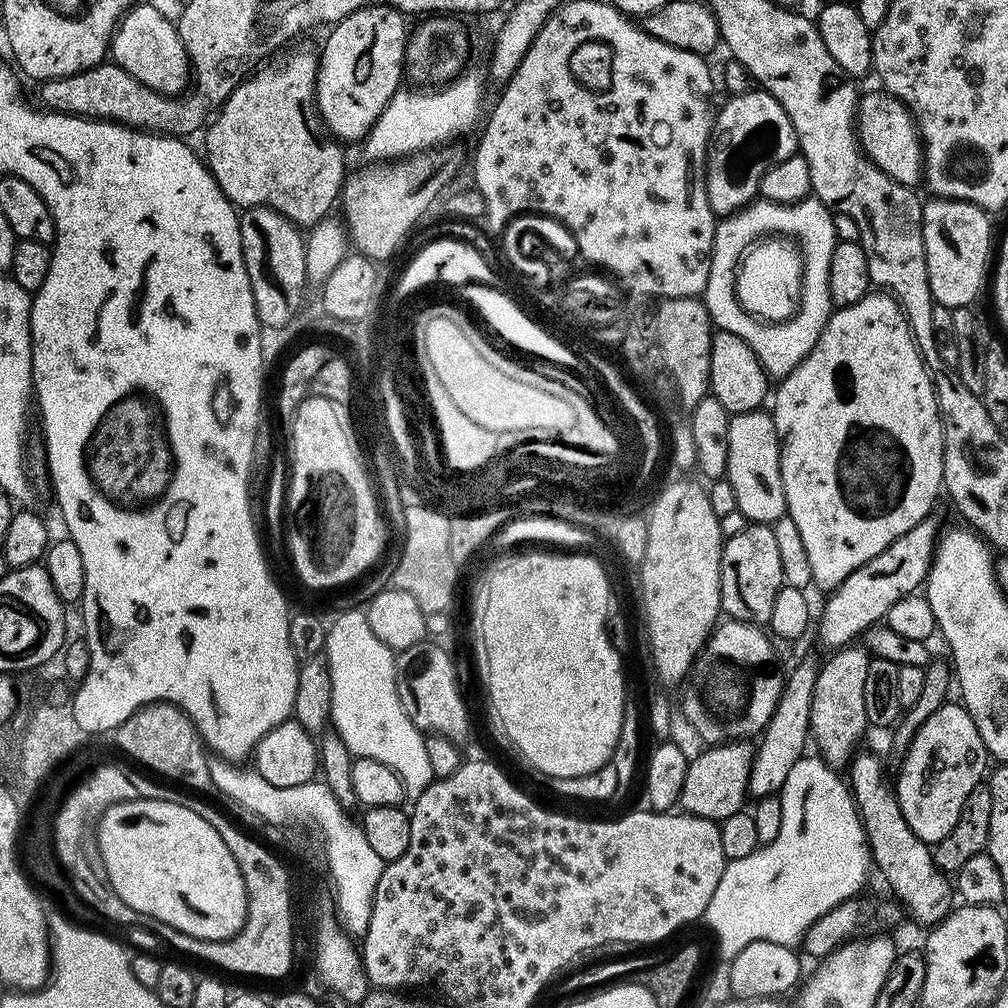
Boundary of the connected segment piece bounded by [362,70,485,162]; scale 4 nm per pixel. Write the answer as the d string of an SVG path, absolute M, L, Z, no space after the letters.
M468 70L435 90L396 91L363 141L362 147L369 156L367 159L372 162L392 162L455 141L452 139L468 131L480 116L485 80L481 76Z

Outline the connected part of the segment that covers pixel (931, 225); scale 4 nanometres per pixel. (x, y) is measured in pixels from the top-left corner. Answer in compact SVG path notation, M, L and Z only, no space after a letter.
M932 198L929 201L924 204L924 245L932 299L950 309L968 308L979 294L980 287L983 284L985 287L986 273L990 268L994 232L992 236L989 213L965 200Z

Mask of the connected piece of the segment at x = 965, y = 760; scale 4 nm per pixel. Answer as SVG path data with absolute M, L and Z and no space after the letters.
M945 702L938 710L934 710L934 714L930 714L930 718L926 718L926 722L920 724L911 744L903 753L904 765L900 768L900 777L894 780L896 801L900 803L910 830L914 830L914 834L918 834L918 838L929 846L934 846L946 838L950 830L954 830L964 814L964 803L966 798L970 798L970 790L982 783L990 768L990 757L982 742L982 734L978 734L978 726L974 726L974 718L970 718L963 703L952 703Z

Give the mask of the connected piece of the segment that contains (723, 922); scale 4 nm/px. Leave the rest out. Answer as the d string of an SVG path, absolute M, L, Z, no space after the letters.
M819 755L801 756L798 762L794 762L778 793L782 802L782 830L778 830L778 838L746 858L725 863L718 890L714 890L714 898L710 898L710 906L703 914L703 919L708 920L716 935L716 944L724 958L737 956L755 940L799 945L811 924L837 908L842 901L851 900L859 893L856 891L868 876L868 864L870 868L868 835L864 832L860 813L856 811L856 801L852 798L849 785L842 776L840 781L840 776L841 773L820 759Z

